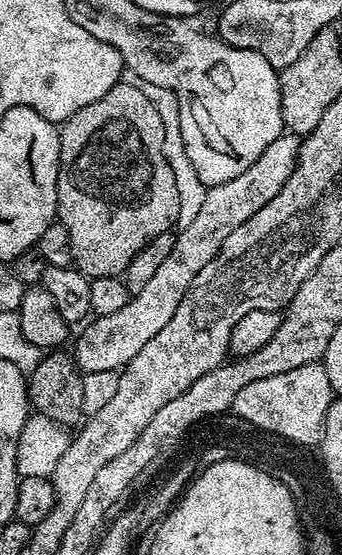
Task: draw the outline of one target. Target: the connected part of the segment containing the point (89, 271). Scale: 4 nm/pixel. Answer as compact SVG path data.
M122 80L116 82L107 92L103 92L103 96L99 96L99 100L95 100L95 104L87 104L87 108L79 108L79 112L72 114L66 122L60 123L59 129L61 131L61 171L57 177L57 218L65 225L67 232L71 232L72 265L76 266L90 280L99 276L124 275L127 264L131 264L131 260L148 242L155 240L155 236L163 236L164 234L170 233L177 226L177 217L179 216L179 188L175 188L175 172L171 172L171 164L167 164L165 153L163 152L163 120L159 120L159 111L155 109L155 104L151 104L151 100L147 100L147 96L143 96L143 92L139 92L139 88L133 86L132 81Z

